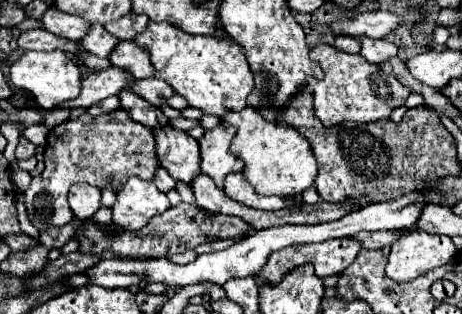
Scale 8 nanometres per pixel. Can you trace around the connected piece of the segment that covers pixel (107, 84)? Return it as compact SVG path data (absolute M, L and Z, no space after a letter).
M109 67L109 69L101 69L91 73L89 77L83 79L83 87L81 87L81 95L67 103L65 109L73 109L73 107L91 107L99 101L103 101L109 95L117 95L121 89L127 87L127 83L133 77L129 75L129 71L123 71L121 67Z

